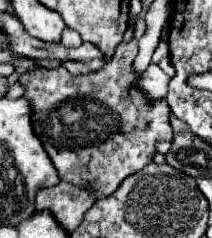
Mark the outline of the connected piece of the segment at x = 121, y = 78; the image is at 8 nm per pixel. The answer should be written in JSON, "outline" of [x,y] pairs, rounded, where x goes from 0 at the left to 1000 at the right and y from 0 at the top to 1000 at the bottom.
{"outline":[[[651,71],[613,80],[613,105],[632,113],[632,164],[613,181],[566,181],[528,256],[500,265],[472,298],[443,298],[425,315],[330,315],[283,273],[264,290],[160,282],[94,324],[94,349],[123,366],[113,408],[132,408],[151,433],[160,550],[198,592],[217,643],[236,651],[255,702],[274,710],[283,752],[368,777],[387,794],[415,786],[453,819],[453,836],[519,828],[604,735],[660,718],[679,693],[717,676],[717,651],[736,643],[726,609],[745,592],[802,592],[821,567],[792,508],[802,450],[783,416],[698,424],[679,391],[651,374],[660,324],[632,315],[623,256],[651,223],[651,164],[689,130],[689,88]]]}

